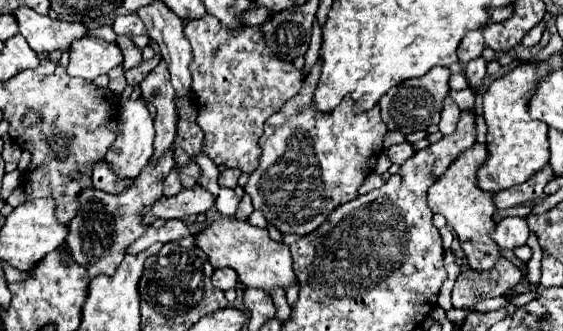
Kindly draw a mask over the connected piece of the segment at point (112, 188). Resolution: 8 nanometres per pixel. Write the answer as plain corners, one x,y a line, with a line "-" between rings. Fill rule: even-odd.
100,160
92,170
92,186
110,194
118,194
124,190
124,186
128,186
128,182
124,182
124,178
118,176
106,160

